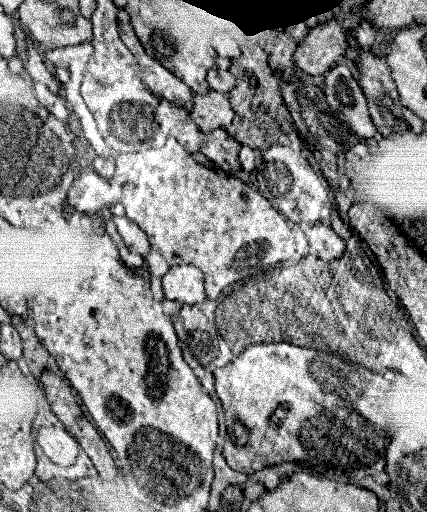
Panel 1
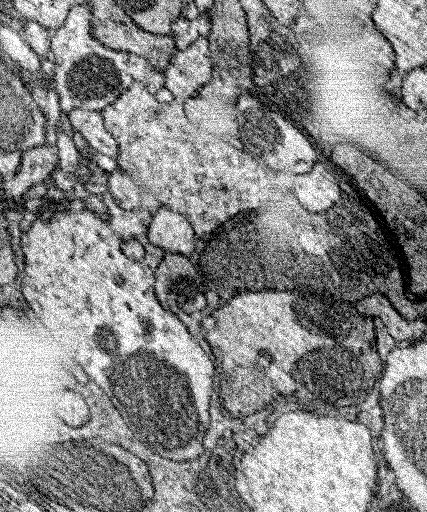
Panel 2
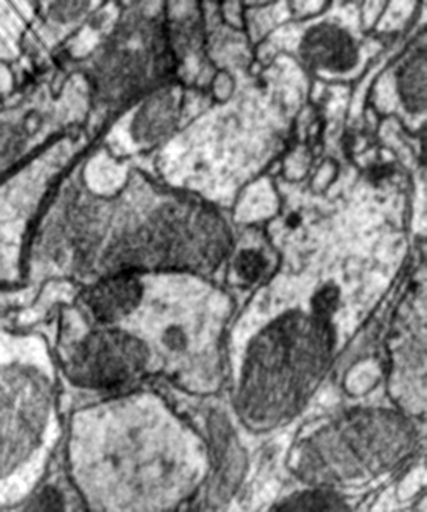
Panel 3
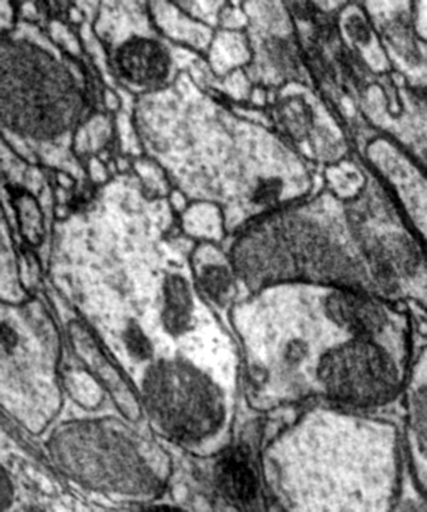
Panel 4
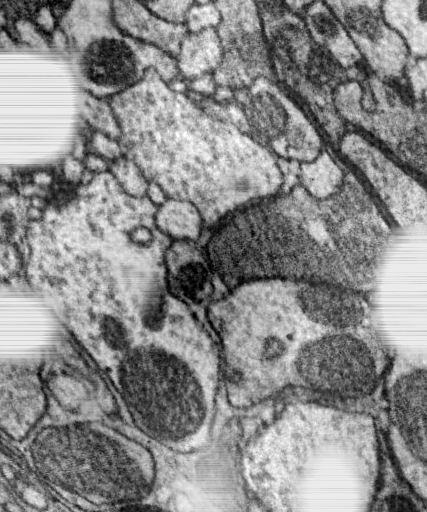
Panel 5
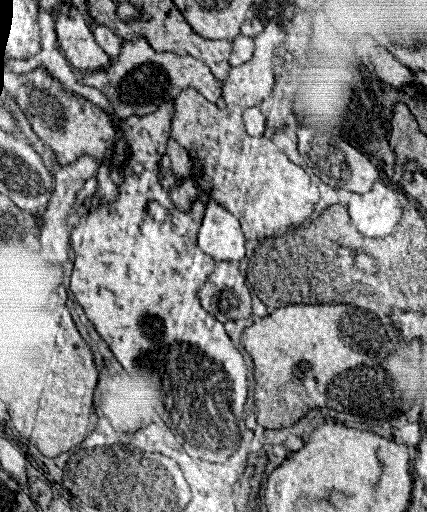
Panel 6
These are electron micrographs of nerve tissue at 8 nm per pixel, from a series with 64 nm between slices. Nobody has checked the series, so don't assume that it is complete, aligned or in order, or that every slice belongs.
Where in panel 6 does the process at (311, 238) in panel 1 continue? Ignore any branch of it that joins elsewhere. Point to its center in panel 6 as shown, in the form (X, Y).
(376, 215)

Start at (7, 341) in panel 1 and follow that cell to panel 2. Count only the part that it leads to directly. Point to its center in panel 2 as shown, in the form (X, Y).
(2, 262)

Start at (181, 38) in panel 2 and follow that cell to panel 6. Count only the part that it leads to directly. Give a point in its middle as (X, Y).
(243, 47)

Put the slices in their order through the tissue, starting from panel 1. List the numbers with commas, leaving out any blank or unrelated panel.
1, 4, 5, 2, 3, 6

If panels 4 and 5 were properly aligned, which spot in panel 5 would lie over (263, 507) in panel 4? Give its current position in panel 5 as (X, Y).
(244, 504)

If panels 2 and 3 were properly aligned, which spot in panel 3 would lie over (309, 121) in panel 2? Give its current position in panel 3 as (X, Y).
(111, 104)

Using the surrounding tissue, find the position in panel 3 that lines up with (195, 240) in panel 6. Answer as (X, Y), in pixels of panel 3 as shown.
(281, 206)

